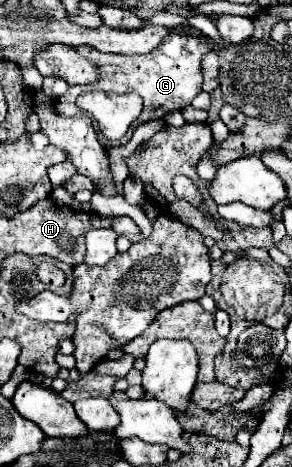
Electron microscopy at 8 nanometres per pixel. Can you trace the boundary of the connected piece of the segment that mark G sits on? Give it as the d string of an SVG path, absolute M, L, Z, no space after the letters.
M171 29L167 37L167 51L161 47L153 49L145 55L111 55L99 53L97 49L89 49L87 45L77 47L77 53L83 55L97 67L99 79L89 85L71 85L67 93L53 101L53 109L63 117L75 115L75 99L85 91L109 91L109 93L137 93L143 97L143 113L141 123L163 119L167 111L179 111L187 107L197 93L201 93L201 57L209 53L209 39L185 37L179 29Z

